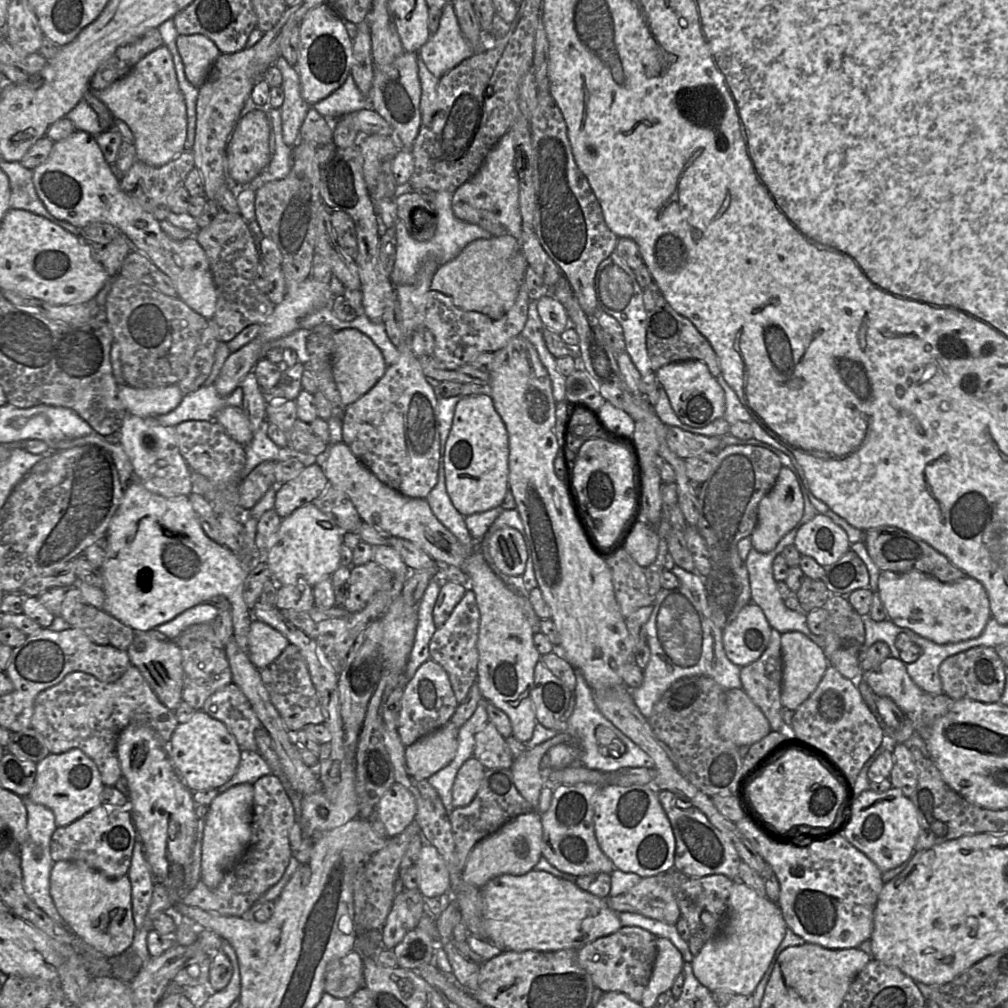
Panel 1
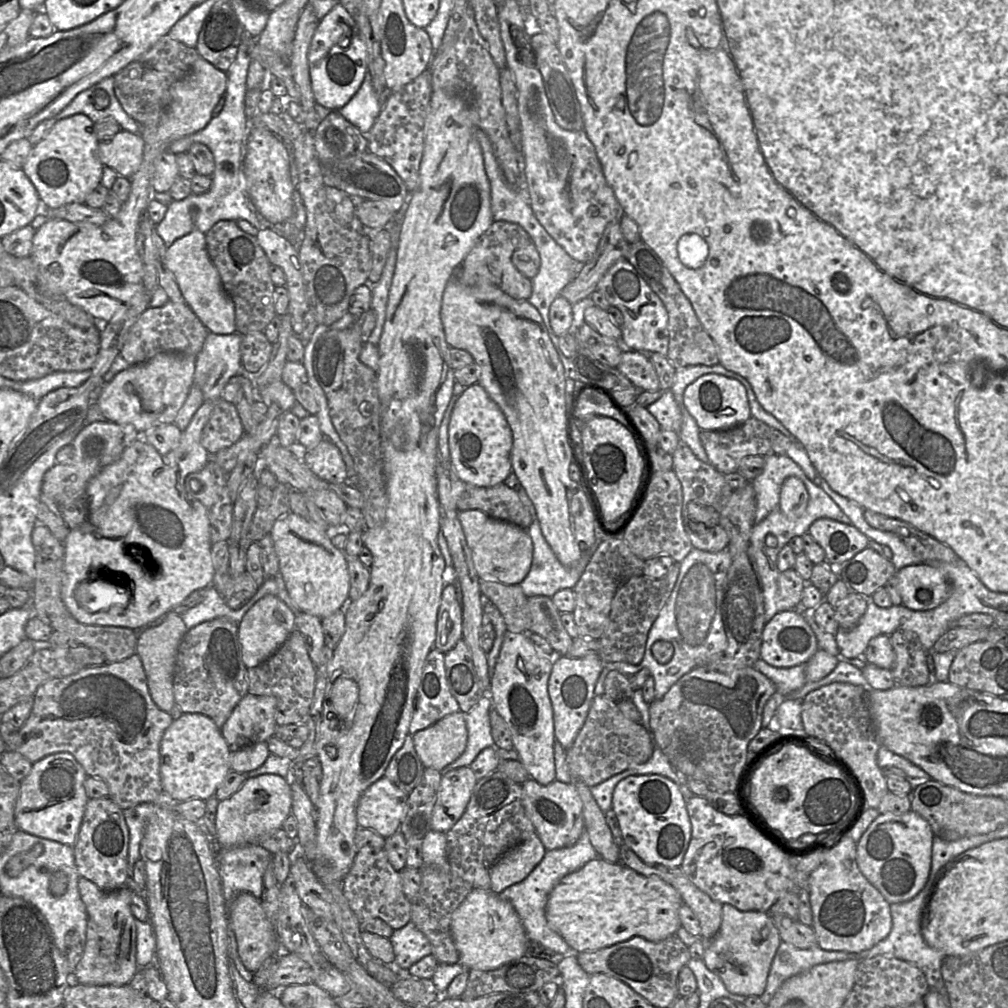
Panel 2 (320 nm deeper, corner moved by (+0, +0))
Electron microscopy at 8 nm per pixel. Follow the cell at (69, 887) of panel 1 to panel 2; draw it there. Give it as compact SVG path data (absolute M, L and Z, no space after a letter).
M80 877L78 880L78 889L86 907L88 921L83 956L74 971L74 980L77 984L92 986L123 986L129 984L139 969L136 963L136 919L130 908L134 892L127 885L115 891L105 892L100 890L93 882L83 877Z

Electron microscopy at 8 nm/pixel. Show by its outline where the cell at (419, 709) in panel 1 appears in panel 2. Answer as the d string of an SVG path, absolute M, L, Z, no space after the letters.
M433 648L426 657L409 733L426 729L447 715L460 711L446 679L445 653Z

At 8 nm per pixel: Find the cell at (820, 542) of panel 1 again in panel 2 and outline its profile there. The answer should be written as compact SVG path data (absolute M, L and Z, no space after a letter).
M829 518L815 520L808 534L823 549L825 561L842 565L865 549L869 538L852 524L844 524Z

